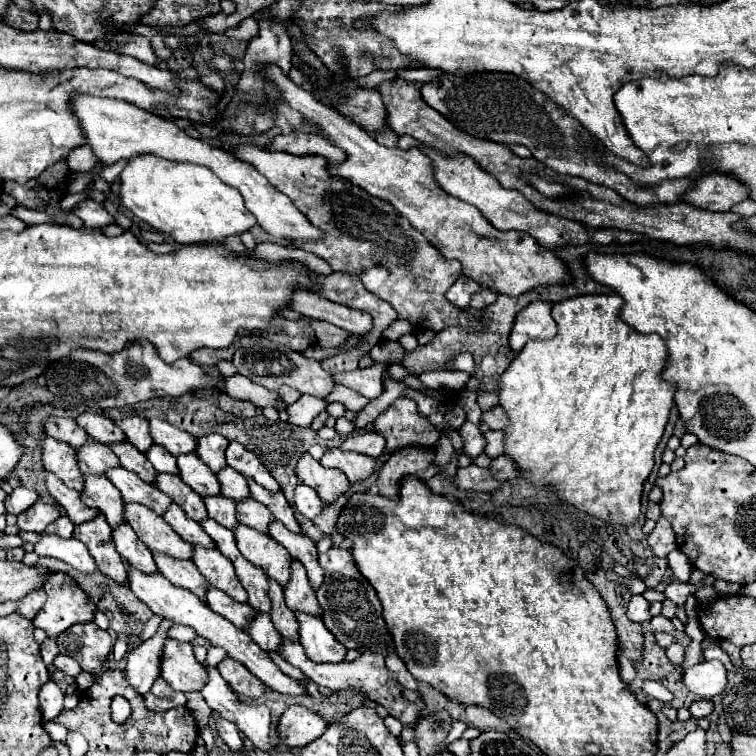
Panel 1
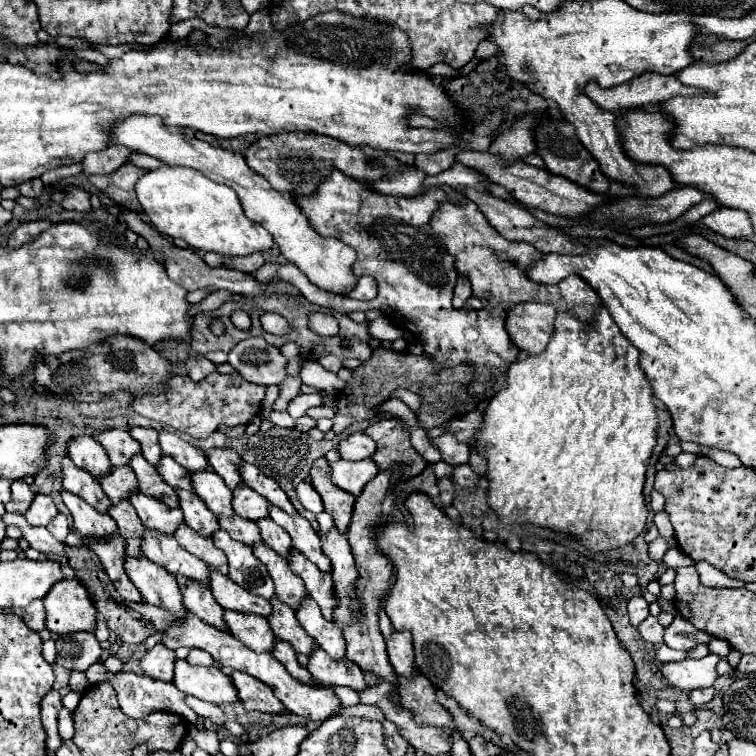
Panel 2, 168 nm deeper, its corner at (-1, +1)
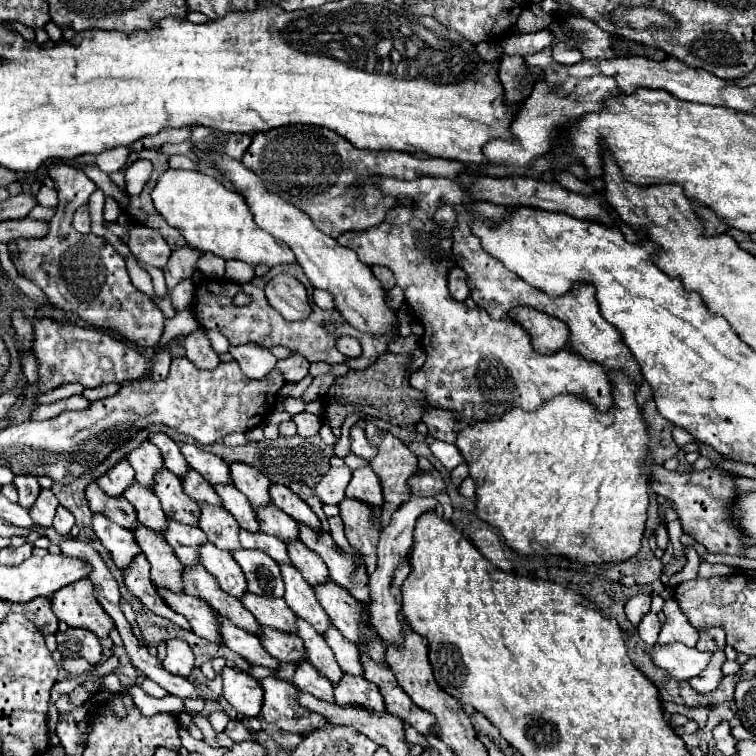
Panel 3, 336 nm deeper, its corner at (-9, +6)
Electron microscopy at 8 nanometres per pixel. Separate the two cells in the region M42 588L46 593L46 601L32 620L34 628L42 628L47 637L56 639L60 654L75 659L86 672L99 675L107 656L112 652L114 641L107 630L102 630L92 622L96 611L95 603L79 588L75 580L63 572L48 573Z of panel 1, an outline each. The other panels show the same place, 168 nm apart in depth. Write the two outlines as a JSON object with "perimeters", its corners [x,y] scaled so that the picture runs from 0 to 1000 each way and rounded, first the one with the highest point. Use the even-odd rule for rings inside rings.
{"perimeters":[[[[83,757],[63,758],[58,765],[56,778],[61,784],[61,795],[42,823],[45,831],[56,831],[62,837],[62,843],[74,845],[97,825],[122,823],[127,808],[126,798],[93,762]]],[[[108,823],[82,836],[74,851],[79,865],[99,872],[114,889],[131,893],[151,854],[147,844],[126,823]]]]}

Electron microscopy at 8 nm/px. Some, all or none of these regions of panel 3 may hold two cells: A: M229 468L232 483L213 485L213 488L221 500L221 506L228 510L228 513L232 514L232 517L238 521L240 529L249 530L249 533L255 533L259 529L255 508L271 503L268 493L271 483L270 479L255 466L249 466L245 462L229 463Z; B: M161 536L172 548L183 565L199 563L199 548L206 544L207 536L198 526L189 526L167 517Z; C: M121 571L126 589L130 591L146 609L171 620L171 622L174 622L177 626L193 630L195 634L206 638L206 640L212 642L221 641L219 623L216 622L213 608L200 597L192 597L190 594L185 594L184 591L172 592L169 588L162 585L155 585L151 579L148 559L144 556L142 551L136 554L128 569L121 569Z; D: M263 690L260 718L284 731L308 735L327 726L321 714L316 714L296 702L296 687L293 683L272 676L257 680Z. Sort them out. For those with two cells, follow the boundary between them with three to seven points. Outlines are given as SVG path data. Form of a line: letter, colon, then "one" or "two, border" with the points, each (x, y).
A: two, border (232, 482), (244, 496), (254, 509)
B: one
C: two, border (156, 585), (157, 594), (167, 605), (179, 613), (189, 623), (191, 628)
D: one

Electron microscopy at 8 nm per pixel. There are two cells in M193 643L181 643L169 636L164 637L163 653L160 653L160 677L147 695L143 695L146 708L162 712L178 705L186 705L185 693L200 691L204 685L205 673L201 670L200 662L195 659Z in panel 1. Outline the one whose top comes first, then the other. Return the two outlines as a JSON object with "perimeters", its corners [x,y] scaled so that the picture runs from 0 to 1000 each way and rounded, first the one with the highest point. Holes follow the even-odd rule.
{"perimeters":[[[[217,843],[216,864],[212,864],[212,896],[235,915],[265,914],[271,890],[258,872],[255,851],[239,851]]],[[[208,896],[194,919],[189,919],[193,937],[200,940],[214,942],[235,933],[246,933],[243,915],[229,913],[218,898]]]]}

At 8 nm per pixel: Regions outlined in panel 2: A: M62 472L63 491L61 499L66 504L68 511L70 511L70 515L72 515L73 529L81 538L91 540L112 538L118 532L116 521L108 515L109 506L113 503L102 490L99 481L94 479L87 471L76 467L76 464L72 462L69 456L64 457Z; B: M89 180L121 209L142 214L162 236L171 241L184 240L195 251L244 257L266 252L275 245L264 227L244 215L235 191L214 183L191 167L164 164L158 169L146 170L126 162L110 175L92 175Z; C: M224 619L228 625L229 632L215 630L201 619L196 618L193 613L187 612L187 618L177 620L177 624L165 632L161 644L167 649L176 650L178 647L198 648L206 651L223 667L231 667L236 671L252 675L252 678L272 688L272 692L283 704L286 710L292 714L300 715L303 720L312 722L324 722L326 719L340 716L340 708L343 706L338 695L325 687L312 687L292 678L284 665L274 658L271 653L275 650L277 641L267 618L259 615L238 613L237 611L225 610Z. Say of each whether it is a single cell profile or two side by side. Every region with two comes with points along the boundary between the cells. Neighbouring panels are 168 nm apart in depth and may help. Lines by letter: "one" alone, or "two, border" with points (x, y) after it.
A: two, border (63, 490), (83, 498), (97, 510), (107, 513)
B: two, border (147, 170), (134, 187), (142, 213)
C: two, border (229, 632), (249, 649), (257, 653), (270, 654)

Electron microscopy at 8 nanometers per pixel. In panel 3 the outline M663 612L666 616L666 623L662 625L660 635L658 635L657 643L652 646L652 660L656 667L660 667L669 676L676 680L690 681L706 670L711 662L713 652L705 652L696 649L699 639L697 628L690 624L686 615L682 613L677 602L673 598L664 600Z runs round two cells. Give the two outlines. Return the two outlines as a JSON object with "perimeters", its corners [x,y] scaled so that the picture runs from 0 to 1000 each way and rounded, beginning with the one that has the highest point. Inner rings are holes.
{"perimeters":[[[[890,791],[878,794],[877,810],[881,824],[876,827],[869,852],[886,853],[899,849],[906,854],[919,856],[925,845],[922,831],[913,825]]],[[[896,849],[886,853],[866,852],[862,854],[862,873],[894,899],[913,901],[934,886],[940,876],[943,862],[933,862]]]]}

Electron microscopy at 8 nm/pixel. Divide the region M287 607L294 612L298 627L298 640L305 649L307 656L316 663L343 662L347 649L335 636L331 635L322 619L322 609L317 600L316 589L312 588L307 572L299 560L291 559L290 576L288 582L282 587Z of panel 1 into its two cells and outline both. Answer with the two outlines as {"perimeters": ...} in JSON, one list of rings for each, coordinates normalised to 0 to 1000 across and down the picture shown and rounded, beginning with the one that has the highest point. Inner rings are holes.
{"perimeters":[[[[385,739],[384,762],[373,780],[380,803],[386,810],[398,808],[426,816],[418,779],[413,778],[405,753],[396,741]]],[[[398,808],[389,810],[394,829],[394,847],[406,868],[418,877],[454,876],[459,858],[438,840],[426,816]]]]}

